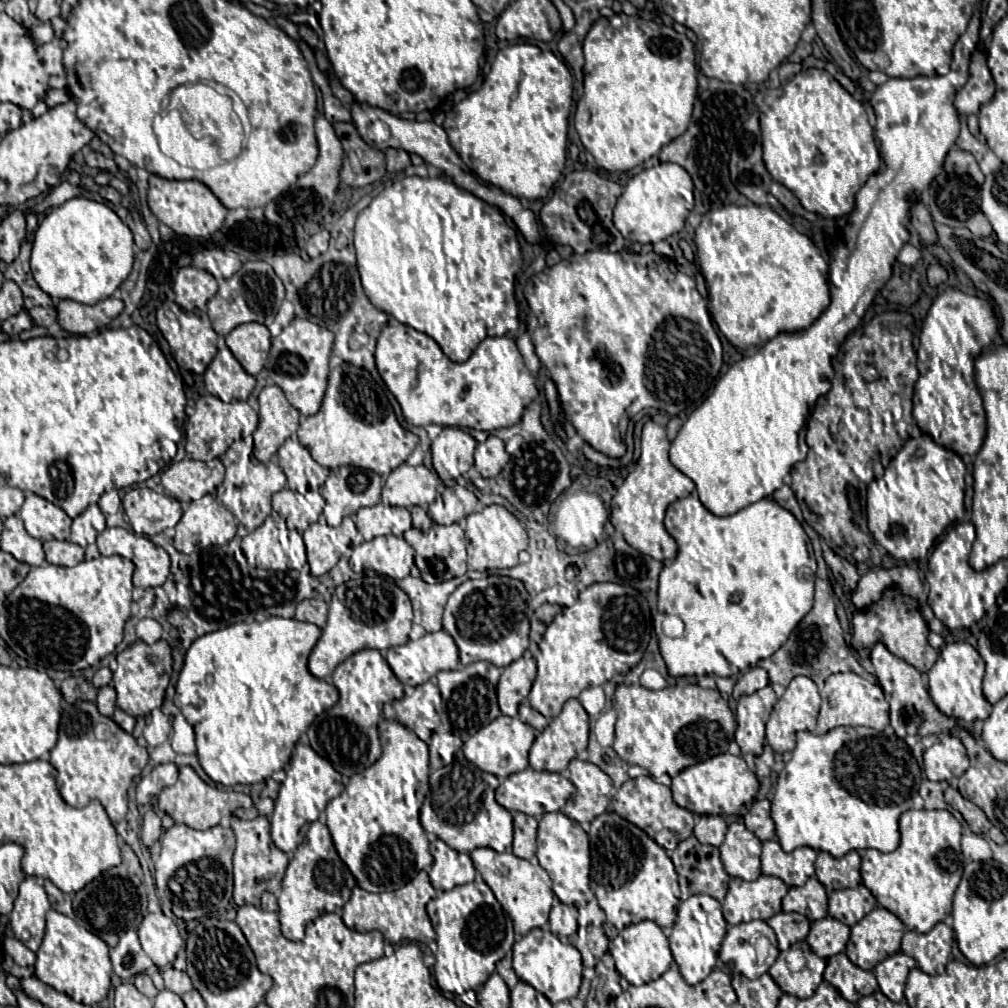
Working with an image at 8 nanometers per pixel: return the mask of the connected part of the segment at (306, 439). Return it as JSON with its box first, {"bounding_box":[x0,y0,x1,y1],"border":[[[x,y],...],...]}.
{"bounding_box":[298,362,418,474],"border":[[[344,362],[330,370],[328,388],[320,410],[308,418],[302,418],[298,428],[300,444],[308,448],[320,466],[332,470],[350,464],[374,470],[376,474],[390,474],[406,462],[418,444],[418,436],[400,426],[392,406],[378,402],[372,384],[374,378],[364,368],[356,368],[354,374],[354,366]]]}

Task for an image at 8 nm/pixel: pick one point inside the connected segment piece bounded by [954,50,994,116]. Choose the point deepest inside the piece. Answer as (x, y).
(979, 89)

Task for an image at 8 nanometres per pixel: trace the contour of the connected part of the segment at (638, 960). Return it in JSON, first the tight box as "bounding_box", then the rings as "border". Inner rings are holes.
{"bounding_box":[610,920,672,986],"border":[[[642,920],[638,924],[630,924],[624,930],[618,932],[618,936],[612,940],[610,954],[614,956],[616,970],[622,978],[626,978],[634,986],[642,986],[646,982],[652,982],[660,978],[672,964],[672,952],[668,946],[668,938],[664,936],[662,928],[652,920]]]}

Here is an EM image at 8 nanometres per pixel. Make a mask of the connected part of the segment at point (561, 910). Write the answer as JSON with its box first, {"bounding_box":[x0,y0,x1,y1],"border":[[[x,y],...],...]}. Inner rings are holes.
{"bounding_box":[550,900,578,940],"border":[[[556,900],[550,910],[550,928],[552,928],[552,934],[556,934],[562,940],[566,940],[578,928],[576,918],[572,916],[570,908],[566,904],[562,904],[560,900]]]}

